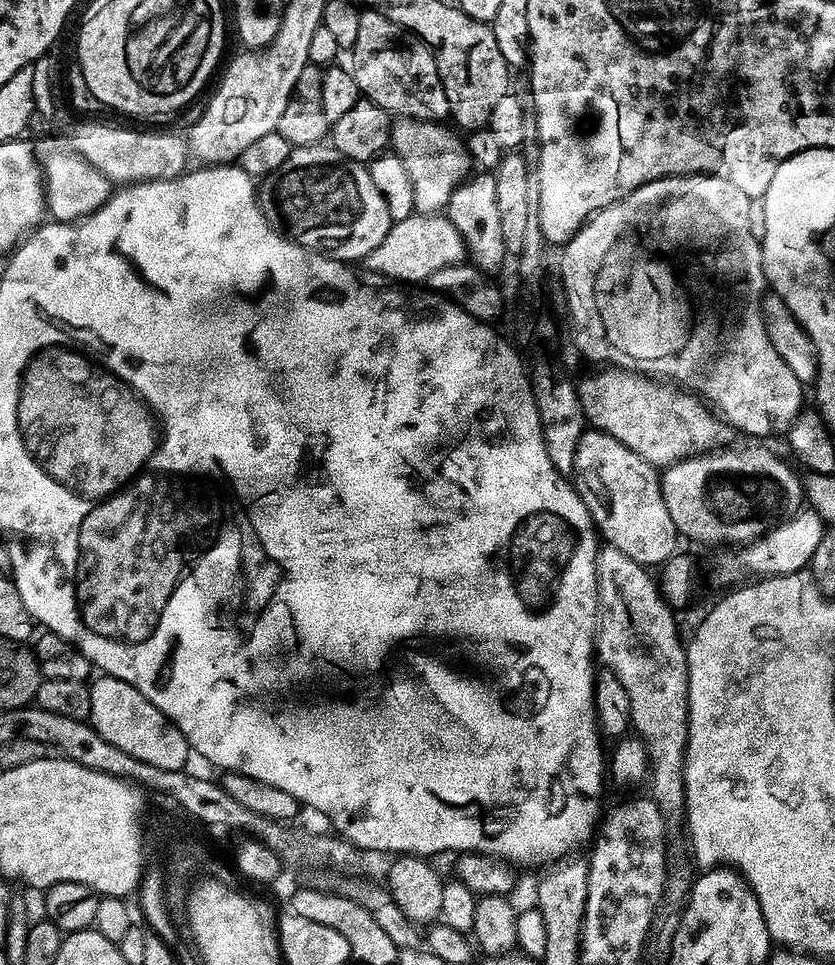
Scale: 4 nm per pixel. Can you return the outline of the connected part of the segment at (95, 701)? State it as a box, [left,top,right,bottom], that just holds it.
[89,674,190,772]

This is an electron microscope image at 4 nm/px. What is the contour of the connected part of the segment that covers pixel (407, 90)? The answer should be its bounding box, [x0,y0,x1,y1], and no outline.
[346,15,450,122]

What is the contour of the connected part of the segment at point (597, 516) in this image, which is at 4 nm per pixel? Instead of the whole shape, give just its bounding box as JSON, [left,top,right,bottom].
[571,430,678,566]

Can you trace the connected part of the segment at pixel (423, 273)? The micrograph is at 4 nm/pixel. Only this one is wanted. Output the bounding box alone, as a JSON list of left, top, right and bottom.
[362,214,465,284]

